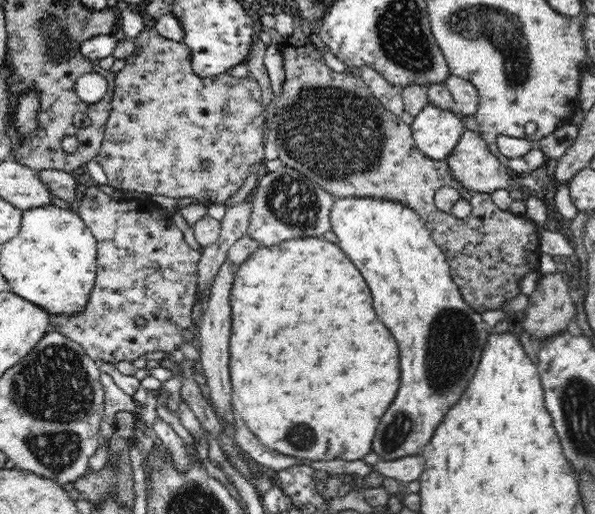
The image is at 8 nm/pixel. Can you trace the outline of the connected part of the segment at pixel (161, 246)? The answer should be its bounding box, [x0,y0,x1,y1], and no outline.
[50,187,201,363]

